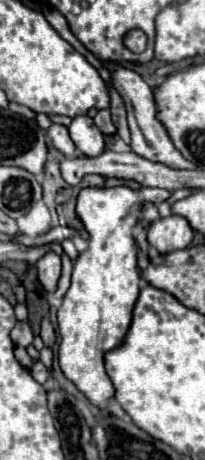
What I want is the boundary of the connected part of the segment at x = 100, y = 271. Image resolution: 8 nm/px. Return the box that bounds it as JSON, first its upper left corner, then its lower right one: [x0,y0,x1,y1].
[57,187,169,409]

